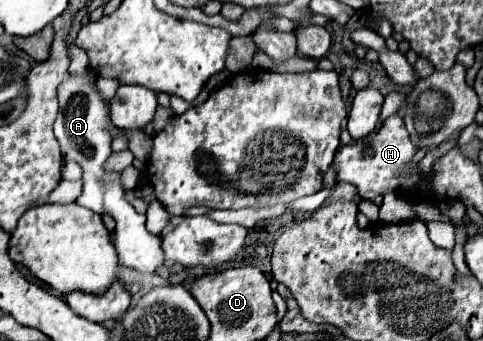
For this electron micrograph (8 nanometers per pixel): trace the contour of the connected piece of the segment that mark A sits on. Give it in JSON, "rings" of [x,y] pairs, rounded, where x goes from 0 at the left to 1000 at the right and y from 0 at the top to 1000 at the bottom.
{"rings":[[[178,205],[174,217],[141,217],[141,229],[120,258],[120,299],[124,323],[112,358],[112,399],[128,434],[128,457],[137,469],[149,469],[166,481],[170,493],[170,528],[174,557],[170,575],[157,587],[157,598],[215,633],[232,633],[240,645],[240,733],[248,751],[253,780],[269,780],[286,798],[319,798],[340,768],[331,692],[319,692],[302,674],[302,639],[294,628],[282,628],[282,616],[269,604],[269,592],[257,581],[257,551],[248,540],[248,510],[219,499],[219,469],[232,452],[232,399],[224,387],[228,328],[224,299],[199,258],[199,223]]]}

